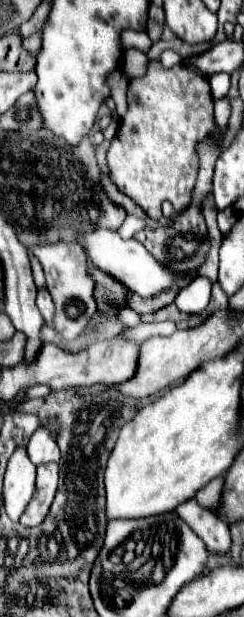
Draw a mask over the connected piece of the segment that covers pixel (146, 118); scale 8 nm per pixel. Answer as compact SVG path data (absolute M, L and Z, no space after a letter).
M150 61L146 75L134 77L128 83L128 113L120 119L120 127L116 129L116 137L112 139L106 155L110 179L154 221L162 217L162 201L170 201L176 211L184 211L192 201L194 181L200 167L198 143L212 137L222 141L226 137L226 131L228 127L220 127L214 121L212 93L206 79L202 79L198 73L184 65L174 65L172 69L166 69L160 61Z

